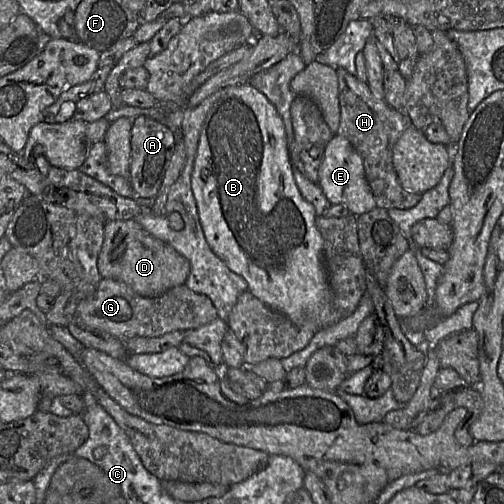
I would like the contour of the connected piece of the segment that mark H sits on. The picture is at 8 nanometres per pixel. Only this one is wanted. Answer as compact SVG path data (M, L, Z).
M344 68L336 69L340 104L340 123L337 133L353 145L363 160L365 176L376 201L376 207L410 209L422 194L406 191L400 184L393 167L393 147L411 125L402 111L391 108L385 101L375 97L367 82L360 81Z

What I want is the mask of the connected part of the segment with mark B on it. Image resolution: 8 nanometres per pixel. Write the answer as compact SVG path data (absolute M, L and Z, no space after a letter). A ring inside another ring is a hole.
M249 82L220 90L220 97L209 110L201 129L191 187L210 248L246 280L249 292L297 325L315 321L322 329L336 323L332 292L323 264L324 240L316 226L315 207L302 197L295 182L280 114Z

